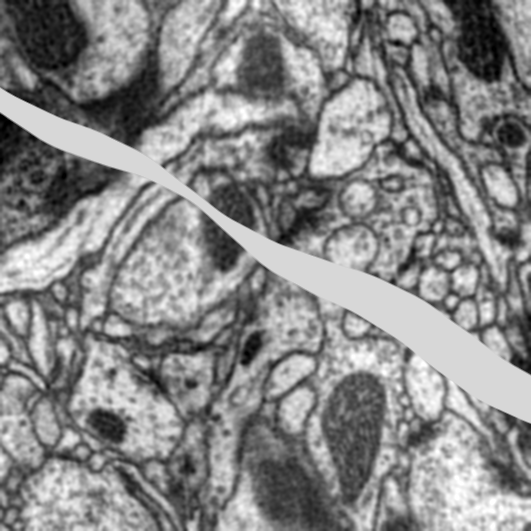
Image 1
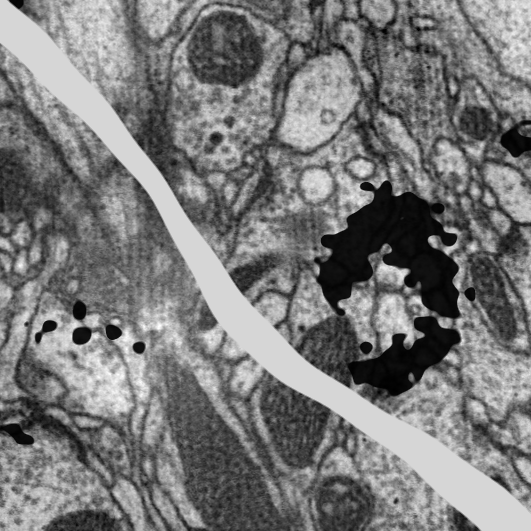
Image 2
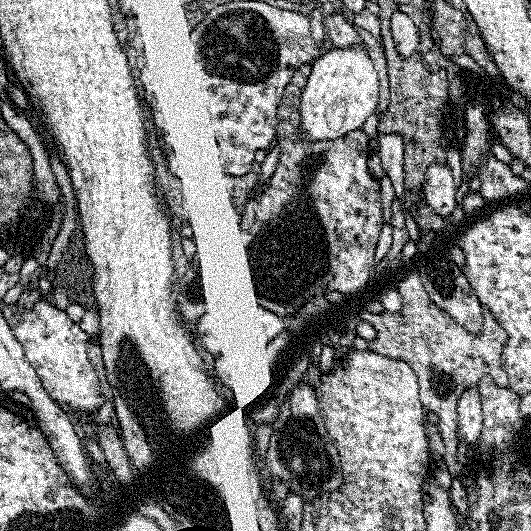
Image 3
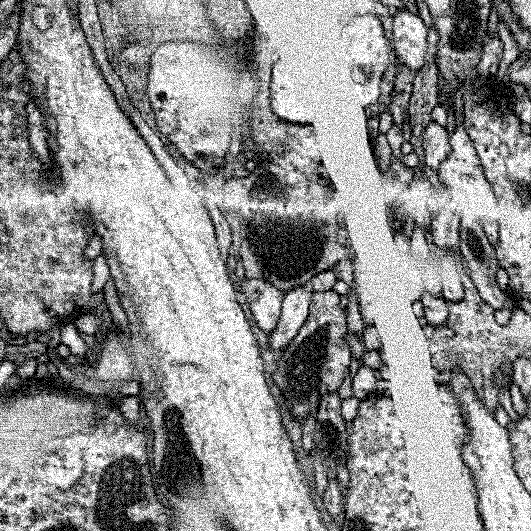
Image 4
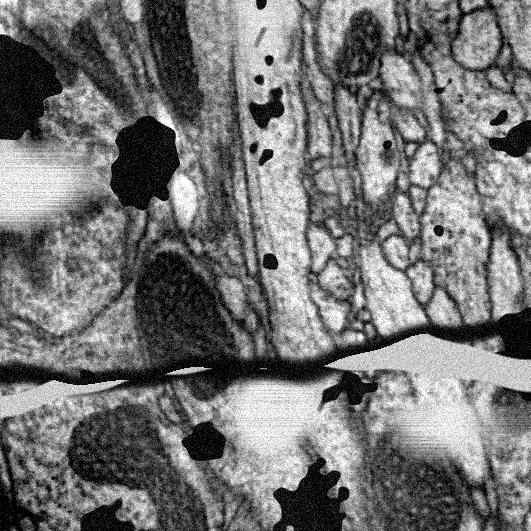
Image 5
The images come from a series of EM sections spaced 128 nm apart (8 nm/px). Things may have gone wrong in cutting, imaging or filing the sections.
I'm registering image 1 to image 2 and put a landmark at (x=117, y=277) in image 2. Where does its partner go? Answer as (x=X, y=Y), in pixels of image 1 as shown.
(x=160, y=316)

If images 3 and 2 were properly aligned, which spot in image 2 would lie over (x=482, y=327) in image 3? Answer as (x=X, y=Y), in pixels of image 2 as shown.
(x=519, y=319)

